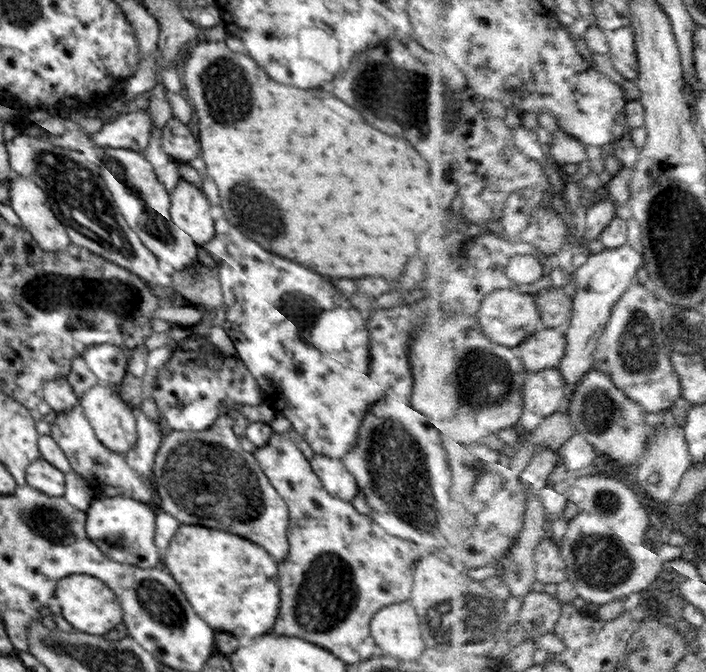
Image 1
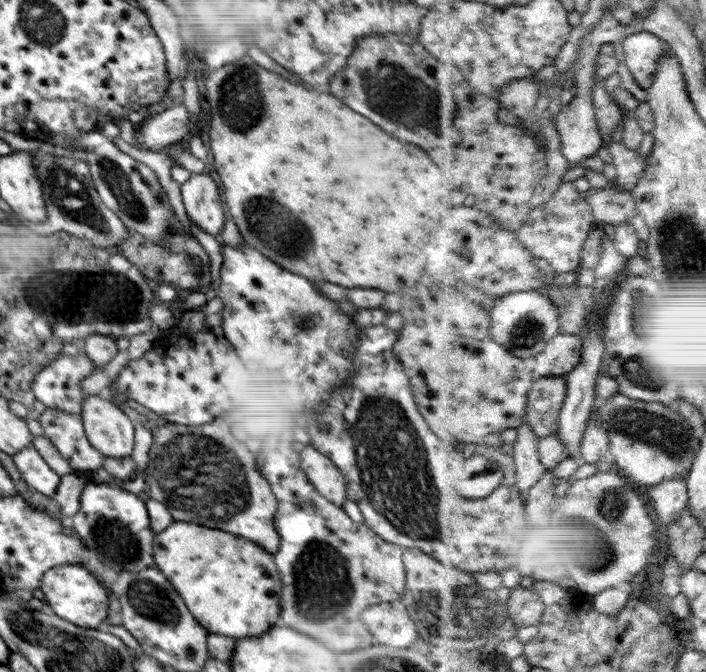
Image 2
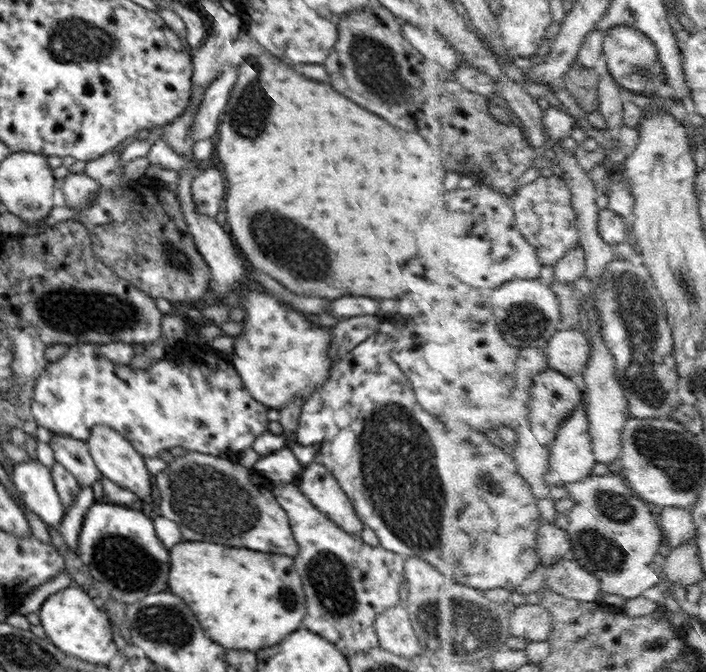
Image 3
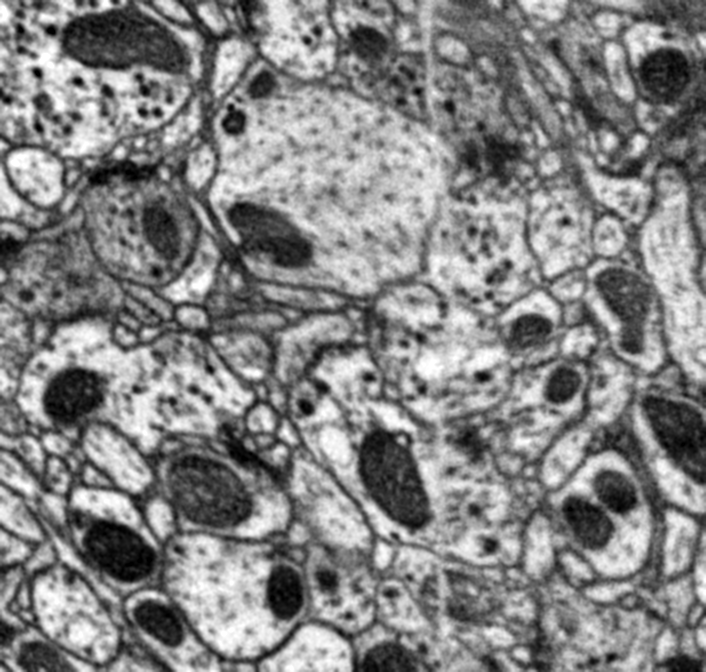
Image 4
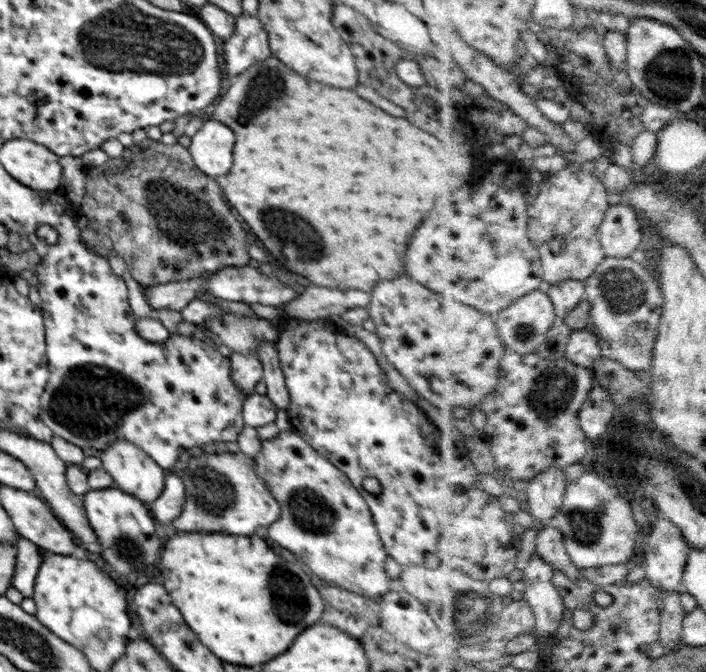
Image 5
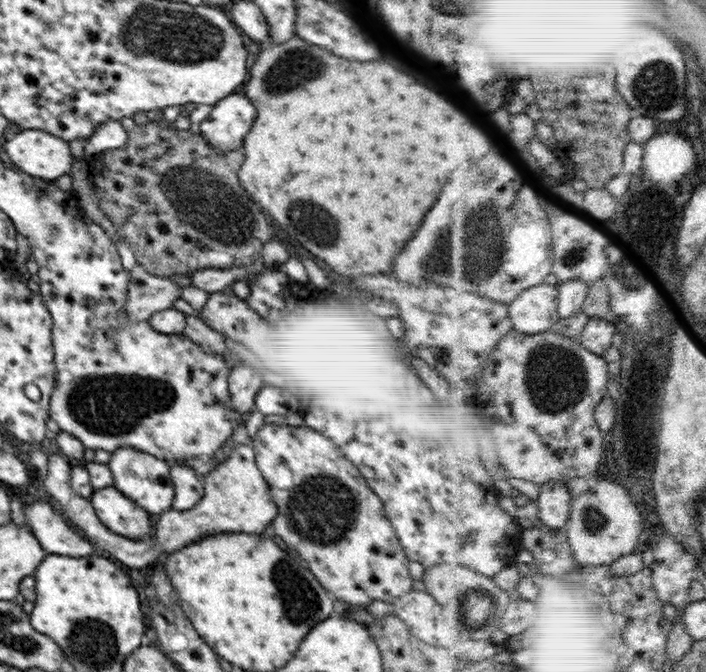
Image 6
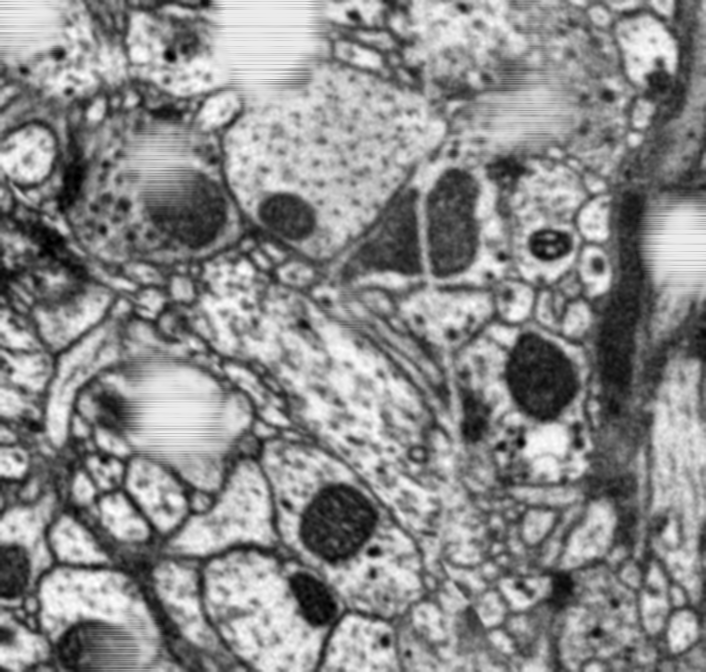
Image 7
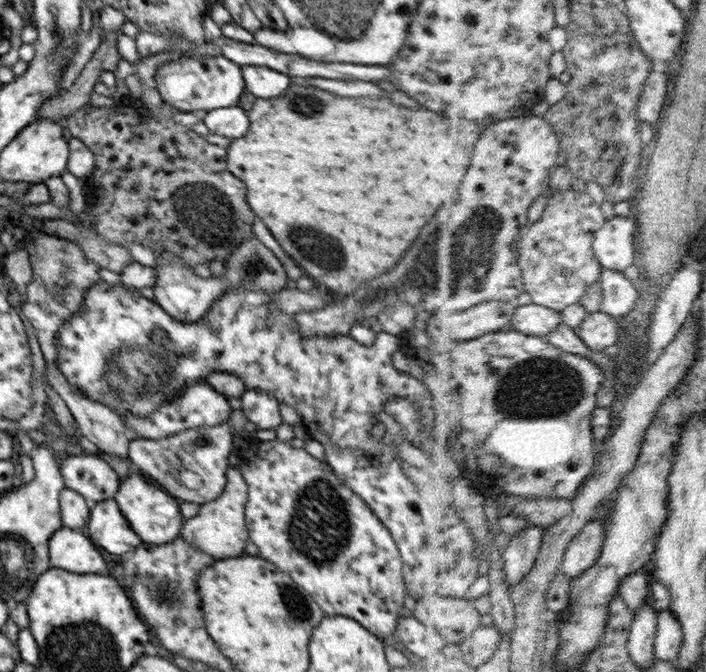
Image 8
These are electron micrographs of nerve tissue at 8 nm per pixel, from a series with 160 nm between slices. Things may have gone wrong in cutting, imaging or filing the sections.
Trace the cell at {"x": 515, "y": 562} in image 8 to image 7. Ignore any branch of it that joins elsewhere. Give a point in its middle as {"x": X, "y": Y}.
{"x": 539, "y": 523}

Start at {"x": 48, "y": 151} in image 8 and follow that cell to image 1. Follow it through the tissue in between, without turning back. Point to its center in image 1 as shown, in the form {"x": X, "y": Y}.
{"x": 28, "y": 200}

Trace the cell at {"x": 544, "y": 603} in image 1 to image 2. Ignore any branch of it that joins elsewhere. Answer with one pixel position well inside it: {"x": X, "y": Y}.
{"x": 527, "y": 608}

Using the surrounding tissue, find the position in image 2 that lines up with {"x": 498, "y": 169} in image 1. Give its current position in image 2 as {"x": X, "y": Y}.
{"x": 509, "y": 176}

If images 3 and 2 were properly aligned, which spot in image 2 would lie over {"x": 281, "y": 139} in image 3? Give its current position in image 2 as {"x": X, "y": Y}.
{"x": 275, "y": 131}

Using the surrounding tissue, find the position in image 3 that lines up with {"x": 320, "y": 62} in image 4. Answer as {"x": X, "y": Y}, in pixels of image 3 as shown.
{"x": 319, "y": 56}

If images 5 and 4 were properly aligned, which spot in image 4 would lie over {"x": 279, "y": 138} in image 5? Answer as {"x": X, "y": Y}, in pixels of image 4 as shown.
{"x": 267, "y": 141}

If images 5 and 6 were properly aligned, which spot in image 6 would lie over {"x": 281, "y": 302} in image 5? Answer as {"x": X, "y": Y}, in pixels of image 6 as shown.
{"x": 291, "y": 293}

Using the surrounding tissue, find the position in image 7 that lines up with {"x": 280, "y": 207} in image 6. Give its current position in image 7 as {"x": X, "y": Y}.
{"x": 248, "y": 202}

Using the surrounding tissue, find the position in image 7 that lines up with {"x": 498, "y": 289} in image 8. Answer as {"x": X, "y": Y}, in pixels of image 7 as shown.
{"x": 479, "y": 260}

